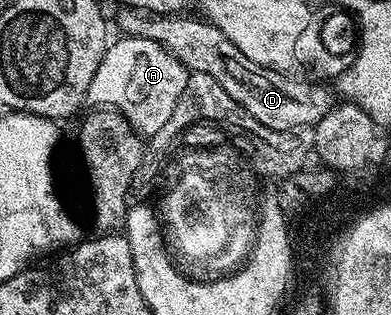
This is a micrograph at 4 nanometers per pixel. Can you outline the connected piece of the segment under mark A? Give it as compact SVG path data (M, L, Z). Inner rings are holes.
M120 36L118 40L108 44L101 67L97 67L93 83L89 83L86 104L100 109L114 109L140 137L154 138L173 115L173 109L181 99L181 91L185 91L189 70L153 39Z

